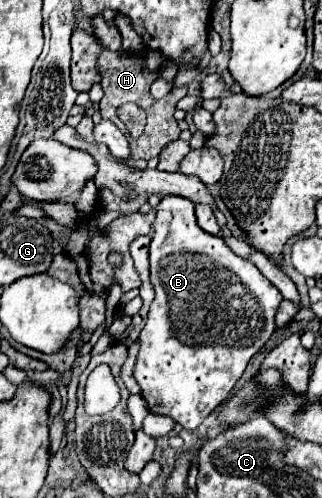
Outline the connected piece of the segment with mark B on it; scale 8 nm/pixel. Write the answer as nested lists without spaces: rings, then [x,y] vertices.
[[[165,195],[157,207],[155,235],[151,239],[151,285],[155,299],[139,335],[141,349],[133,373],[151,413],[167,415],[183,429],[195,429],[227,399],[249,359],[275,331],[275,313],[283,295],[251,261],[235,255],[223,237],[207,235],[197,225],[193,201],[179,195]]]

